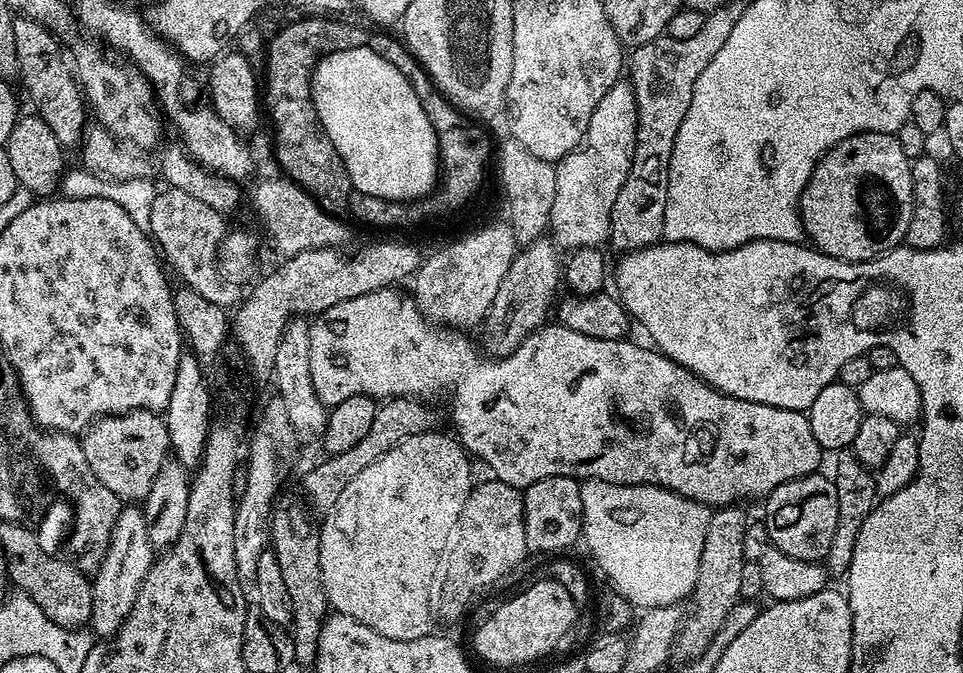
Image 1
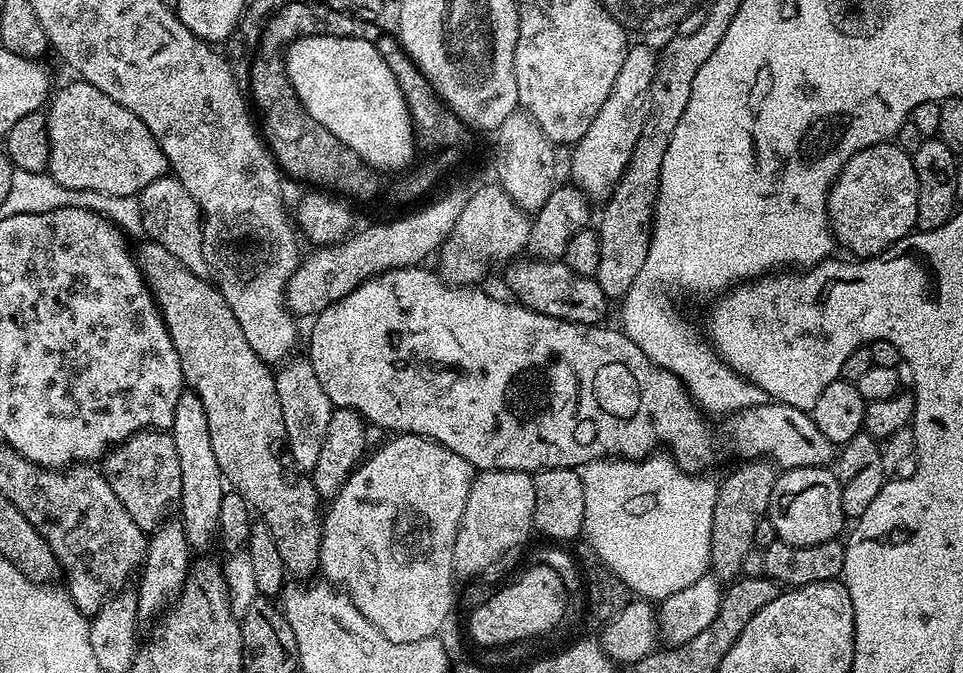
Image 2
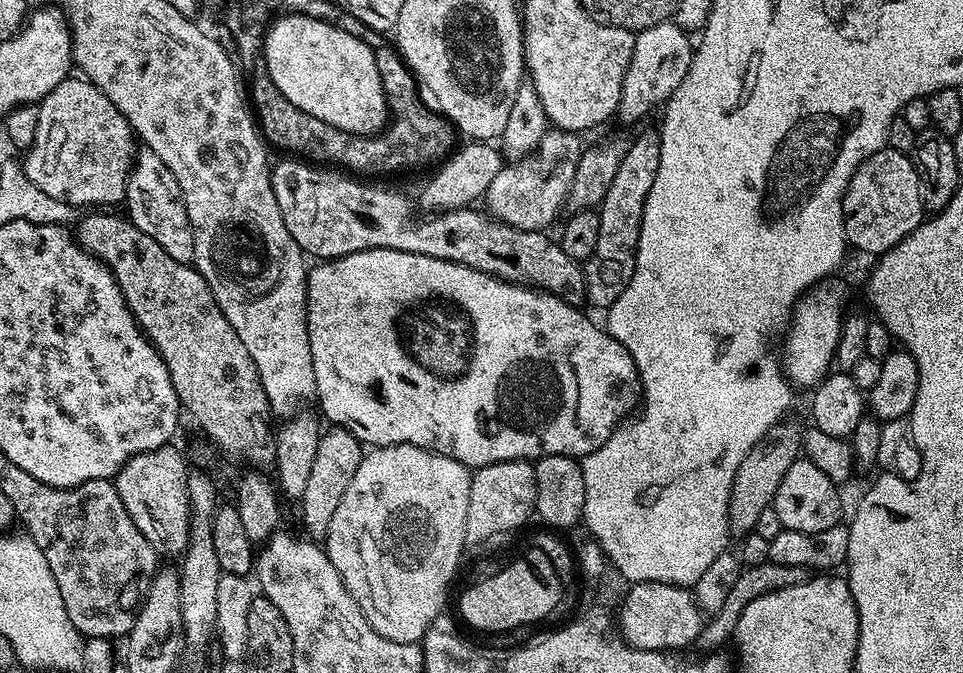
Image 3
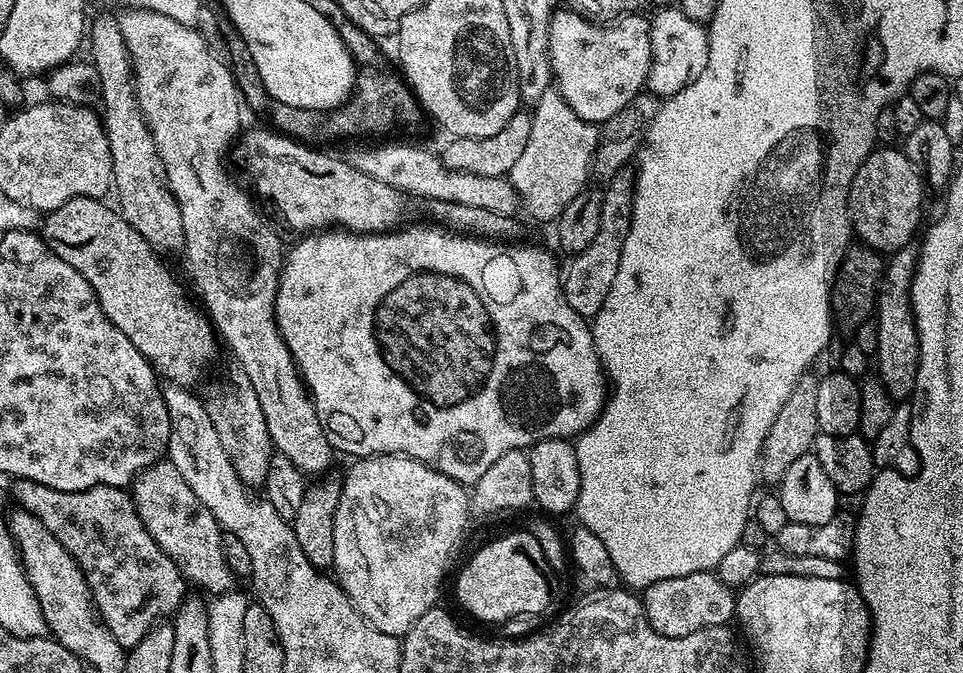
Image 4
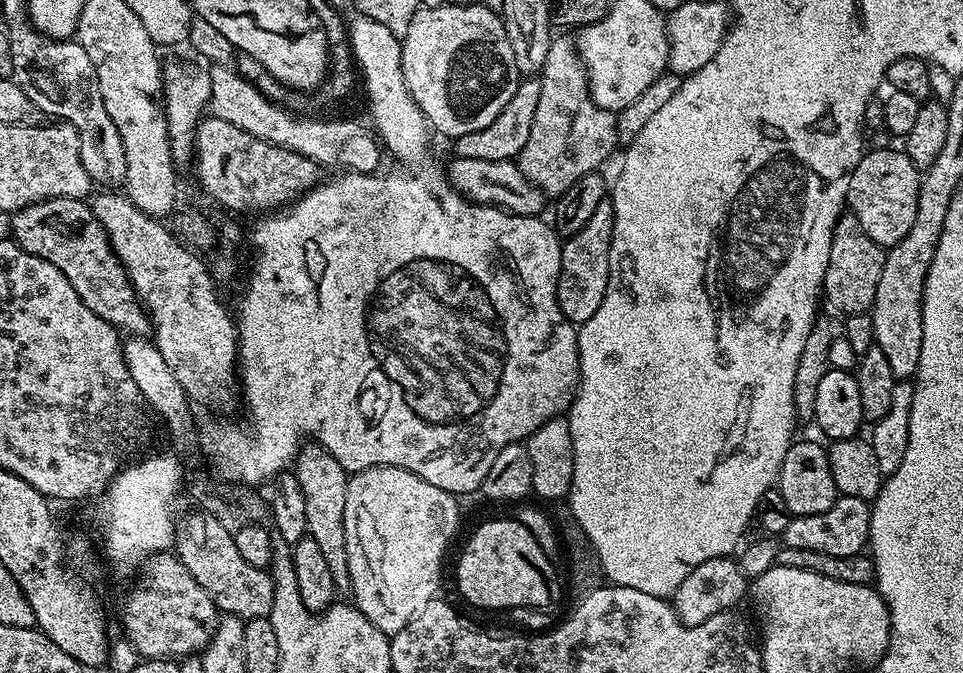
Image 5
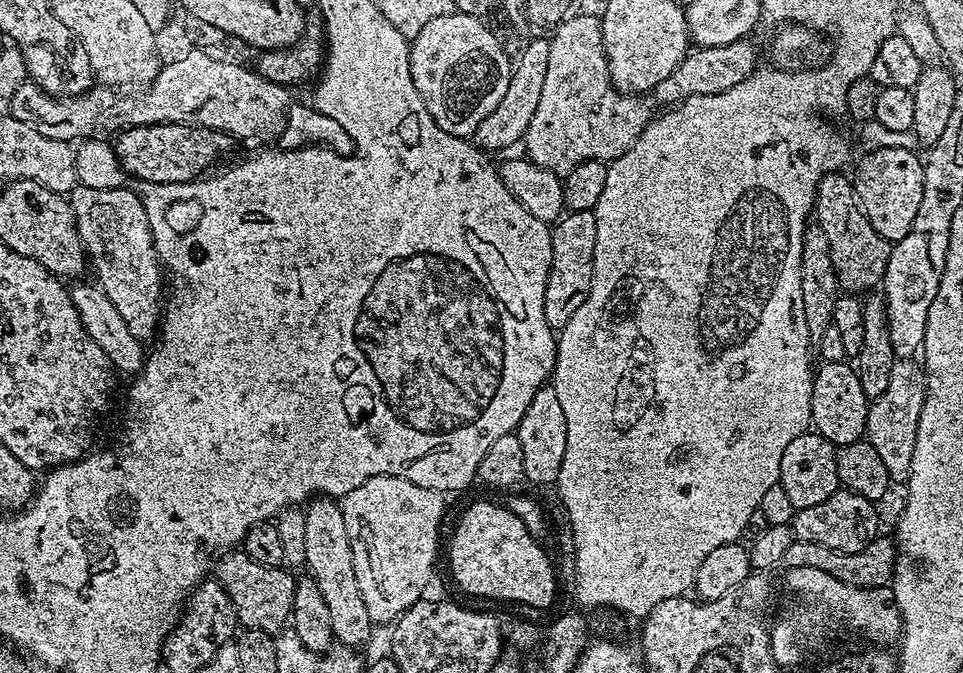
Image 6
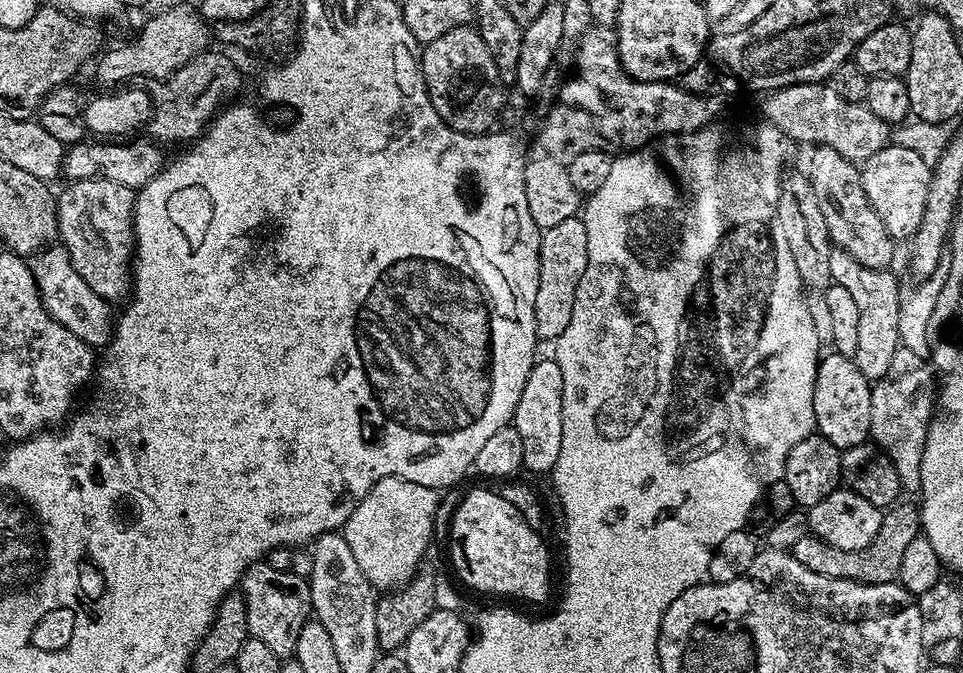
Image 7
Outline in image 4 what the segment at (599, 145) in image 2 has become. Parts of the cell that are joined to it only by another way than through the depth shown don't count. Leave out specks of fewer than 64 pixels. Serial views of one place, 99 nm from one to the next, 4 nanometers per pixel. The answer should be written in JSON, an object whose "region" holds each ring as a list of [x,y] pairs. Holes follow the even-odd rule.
{"region":[[[678,6],[661,8],[650,20],[650,50],[652,61],[648,70],[647,91],[657,98],[667,98],[678,94],[702,70],[706,70],[706,62],[710,54],[708,45],[708,29],[703,24],[691,21],[682,14]]]}

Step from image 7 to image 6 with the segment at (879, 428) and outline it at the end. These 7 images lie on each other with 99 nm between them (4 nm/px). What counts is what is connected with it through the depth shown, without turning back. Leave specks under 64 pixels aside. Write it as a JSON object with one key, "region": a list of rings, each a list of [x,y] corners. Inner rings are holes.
{"region":[[[897,358],[894,370],[890,370],[890,383],[880,397],[868,406],[864,431],[870,446],[882,457],[889,481],[907,481],[910,461],[914,458],[914,438],[918,438],[918,418],[922,418],[922,406],[928,396],[928,381],[923,367],[915,359]]]}

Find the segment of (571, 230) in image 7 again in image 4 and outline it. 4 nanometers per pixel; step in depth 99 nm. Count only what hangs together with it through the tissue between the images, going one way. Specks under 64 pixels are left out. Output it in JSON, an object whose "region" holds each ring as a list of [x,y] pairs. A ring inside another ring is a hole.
{"region":[[[631,167],[618,170],[612,180],[603,185],[602,191],[602,222],[598,226],[598,235],[594,242],[586,246],[586,250],[575,253],[568,264],[568,269],[563,269],[562,283],[564,297],[574,310],[585,318],[591,318],[602,310],[602,302],[610,294],[610,286],[614,286],[614,278],[618,274],[618,262],[622,258],[622,242],[626,242],[626,234],[630,234],[632,221],[632,207],[634,206],[634,172]]]}

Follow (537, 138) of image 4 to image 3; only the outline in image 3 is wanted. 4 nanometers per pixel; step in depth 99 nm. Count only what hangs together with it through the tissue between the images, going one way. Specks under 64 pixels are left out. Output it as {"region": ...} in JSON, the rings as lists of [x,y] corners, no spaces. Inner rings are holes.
{"region":[[[545,132],[532,155],[501,168],[494,182],[490,182],[488,192],[482,198],[483,203],[488,203],[487,215],[518,230],[545,231],[549,227],[547,224],[555,222],[560,207],[565,207],[570,182],[574,182],[574,170],[580,161],[580,140],[581,137],[575,132]]]}

